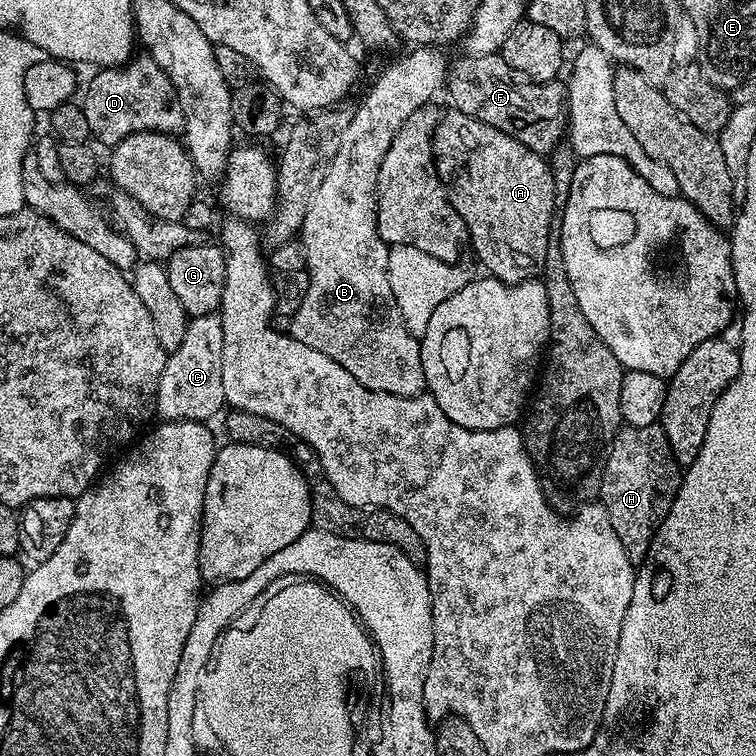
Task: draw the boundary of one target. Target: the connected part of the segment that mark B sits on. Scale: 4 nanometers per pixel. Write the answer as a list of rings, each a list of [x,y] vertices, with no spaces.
[[[416,46],[405,56],[397,55],[392,65],[372,84],[372,89],[364,96],[360,105],[355,105],[350,122],[342,134],[342,143],[338,154],[326,170],[322,186],[314,190],[312,204],[306,210],[306,218],[300,227],[298,243],[304,250],[304,268],[308,272],[308,289],[292,316],[290,334],[298,342],[326,354],[342,370],[350,370],[362,386],[375,392],[385,392],[395,396],[418,396],[425,391],[424,371],[420,341],[410,334],[404,325],[402,314],[396,305],[394,294],[390,290],[388,277],[389,245],[378,234],[376,229],[376,183],[382,158],[394,142],[394,134],[414,110],[425,107],[436,91],[446,84],[446,73],[449,61],[444,61],[443,51],[432,46]]]

